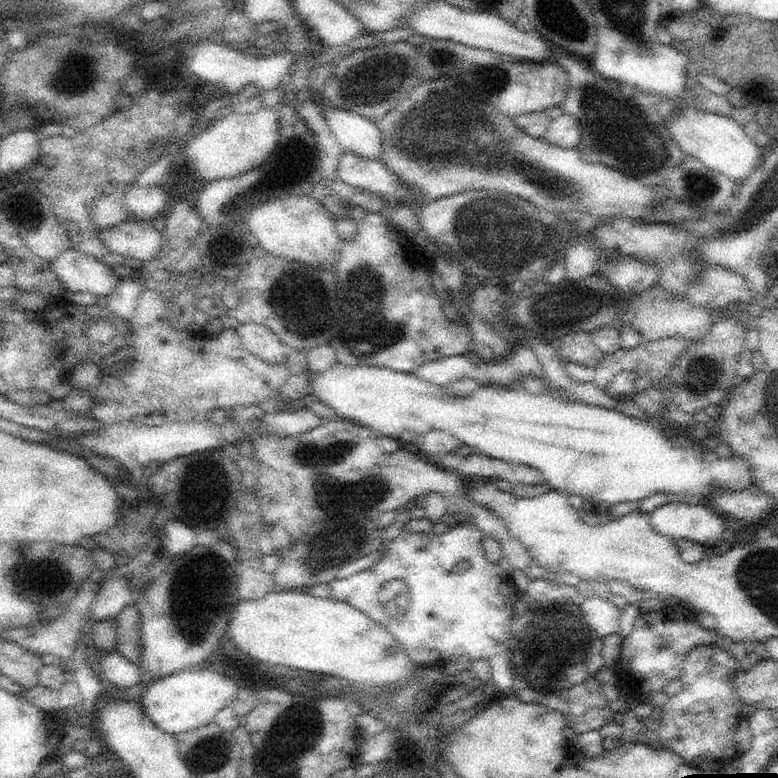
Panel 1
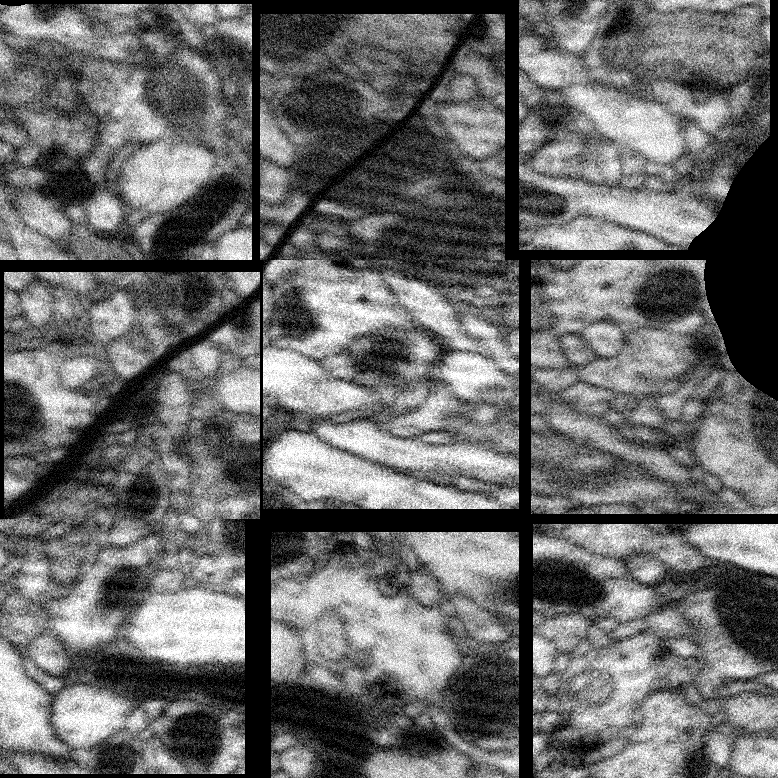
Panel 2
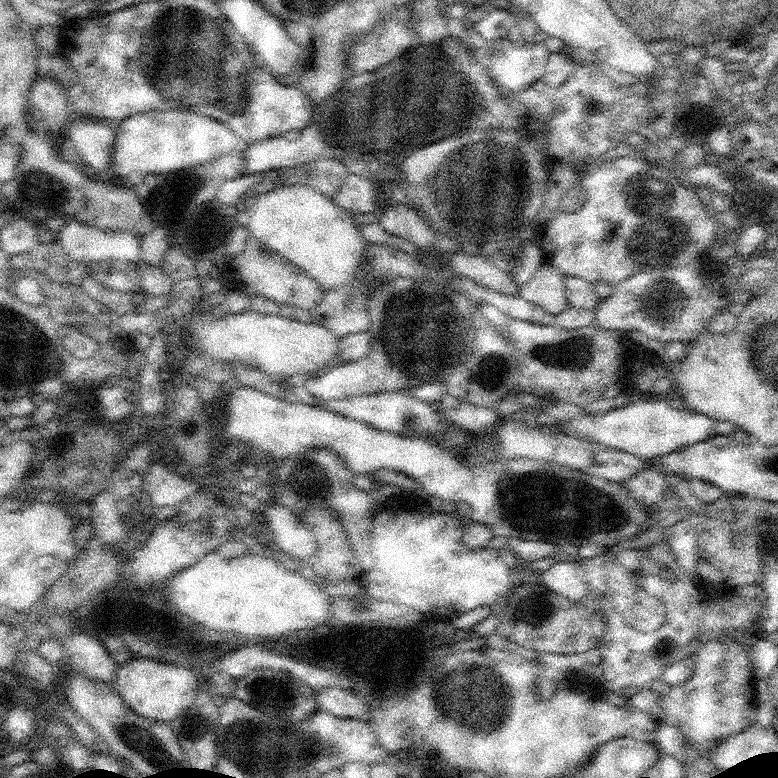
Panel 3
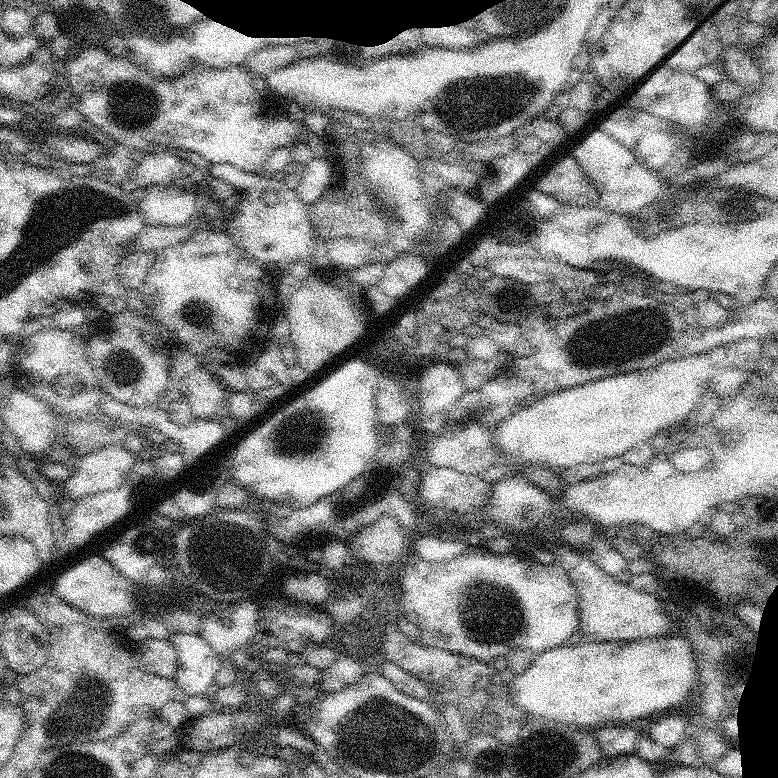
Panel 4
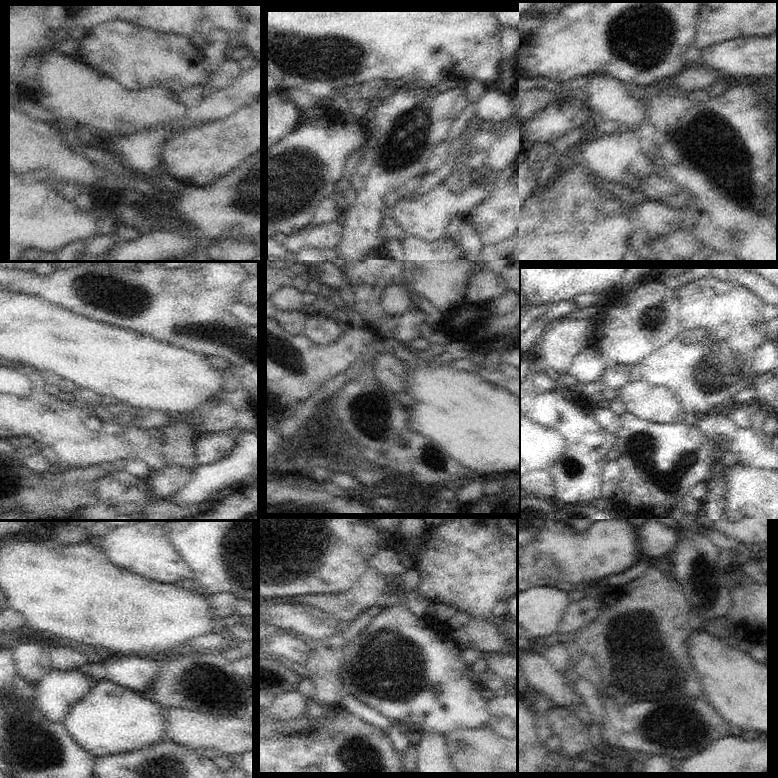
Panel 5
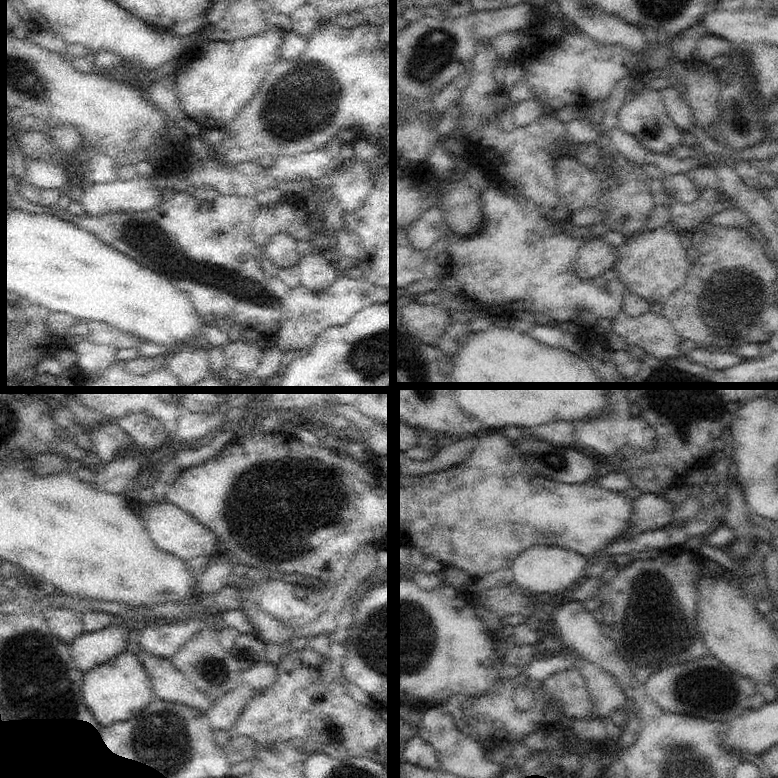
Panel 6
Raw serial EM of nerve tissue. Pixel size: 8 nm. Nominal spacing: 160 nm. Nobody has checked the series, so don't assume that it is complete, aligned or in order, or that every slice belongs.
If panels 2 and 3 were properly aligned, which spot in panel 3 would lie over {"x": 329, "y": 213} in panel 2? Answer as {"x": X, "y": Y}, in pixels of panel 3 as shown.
{"x": 381, "y": 162}

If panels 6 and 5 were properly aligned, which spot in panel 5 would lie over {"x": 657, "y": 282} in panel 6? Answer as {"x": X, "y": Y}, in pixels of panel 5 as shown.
{"x": 640, "y": 346}

